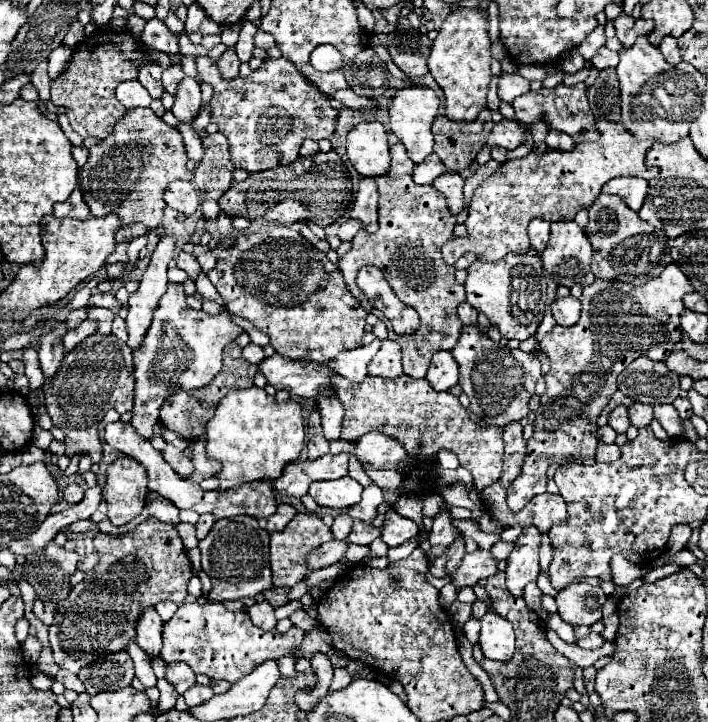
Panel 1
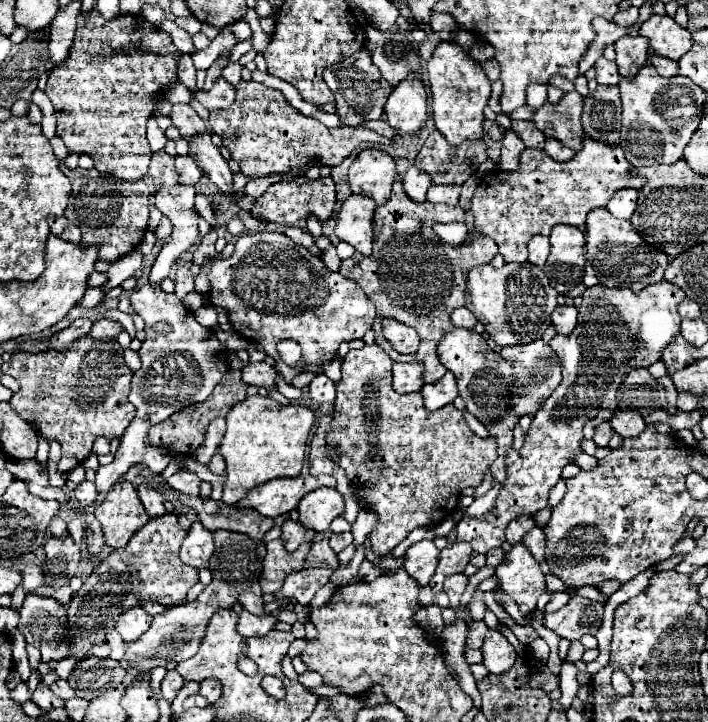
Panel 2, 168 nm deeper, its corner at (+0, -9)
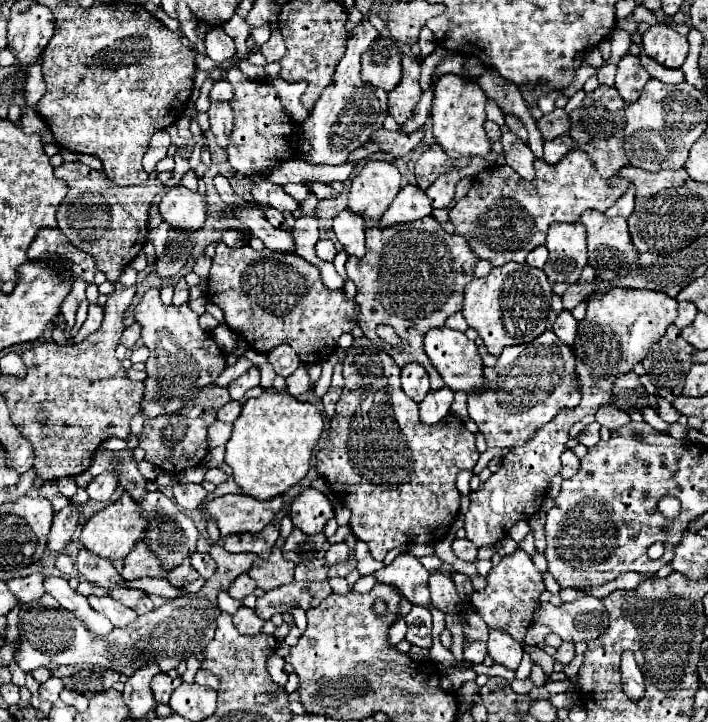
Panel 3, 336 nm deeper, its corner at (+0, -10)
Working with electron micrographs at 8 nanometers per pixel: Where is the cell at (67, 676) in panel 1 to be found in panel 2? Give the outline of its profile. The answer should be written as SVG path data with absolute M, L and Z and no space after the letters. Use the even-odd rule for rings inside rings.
M58 679L56 683L52 683L50 689L54 691L56 697L60 697L60 699L64 699L64 701L68 701L68 699L74 697L74 689L72 689L72 687L68 685L68 681L64 681L64 679Z

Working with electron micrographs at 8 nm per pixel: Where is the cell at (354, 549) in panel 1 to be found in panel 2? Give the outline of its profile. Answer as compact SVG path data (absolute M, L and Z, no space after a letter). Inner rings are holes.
M280 539L266 543L266 557L264 557L264 569L260 577L260 587L264 593L276 593L284 585L284 579L300 571L306 563L306 557L312 549L312 543L302 543L294 553L288 553Z

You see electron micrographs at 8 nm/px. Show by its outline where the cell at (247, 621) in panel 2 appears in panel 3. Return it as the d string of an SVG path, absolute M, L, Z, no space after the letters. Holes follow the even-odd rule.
M246 606L238 608L238 612L232 616L232 622L234 622L236 630L244 636L256 636L264 626L264 620L260 620L256 616L256 612L252 608L246 608Z

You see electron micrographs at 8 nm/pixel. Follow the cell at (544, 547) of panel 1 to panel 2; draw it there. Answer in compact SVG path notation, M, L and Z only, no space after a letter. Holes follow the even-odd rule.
M532 529L530 533L526 533L526 535L522 537L522 541L524 541L524 545L530 547L530 553L534 555L534 559L536 559L538 563L542 563L542 561L544 561L544 547L546 547L544 531L542 531L542 529Z

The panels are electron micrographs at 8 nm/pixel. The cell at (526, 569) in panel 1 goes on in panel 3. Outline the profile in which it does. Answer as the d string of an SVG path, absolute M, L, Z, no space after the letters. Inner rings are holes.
M518 548L514 554L504 556L500 564L490 570L486 582L486 588L482 592L474 592L468 604L482 616L488 628L502 628L514 634L514 640L524 640L526 630L532 624L534 610L538 608L538 598L544 592L544 582L538 568L530 560L530 556Z

